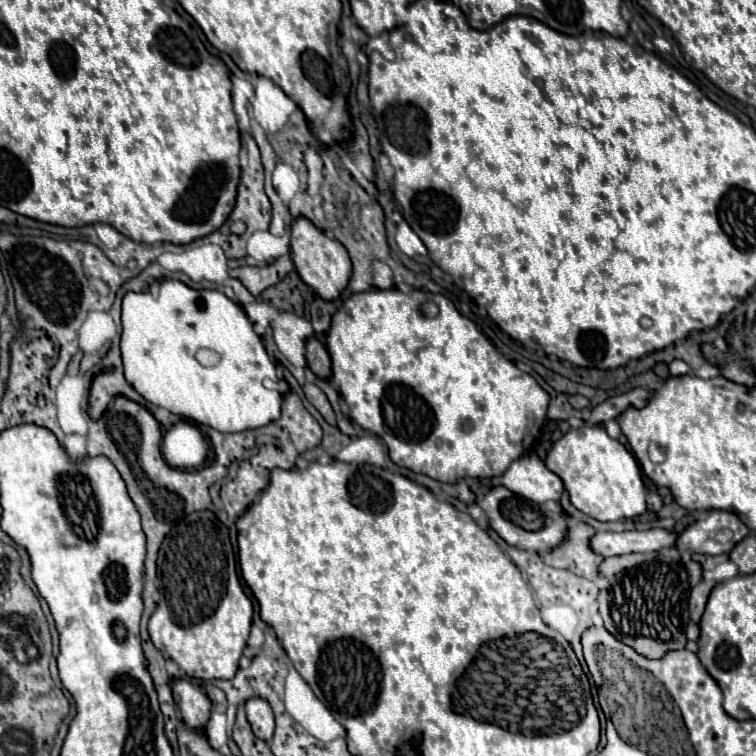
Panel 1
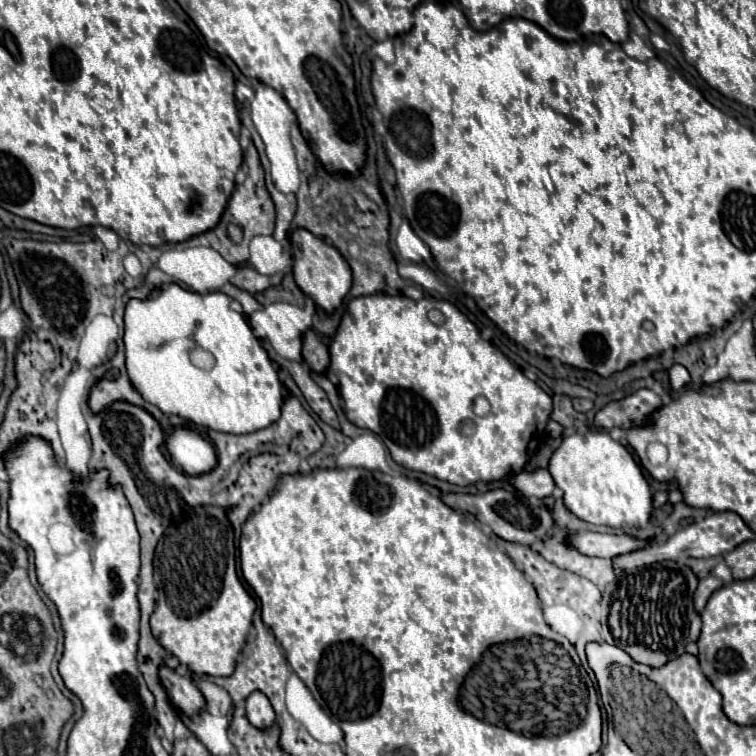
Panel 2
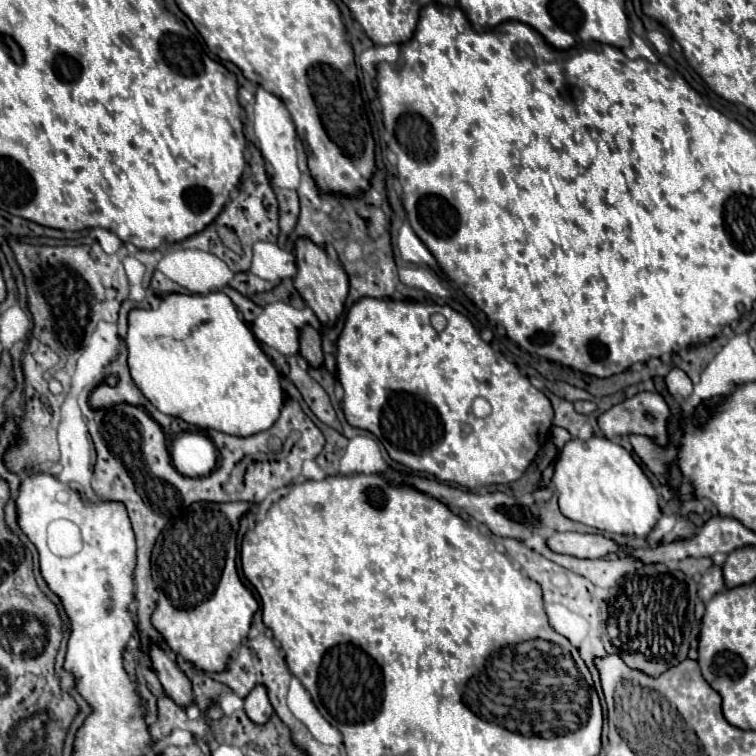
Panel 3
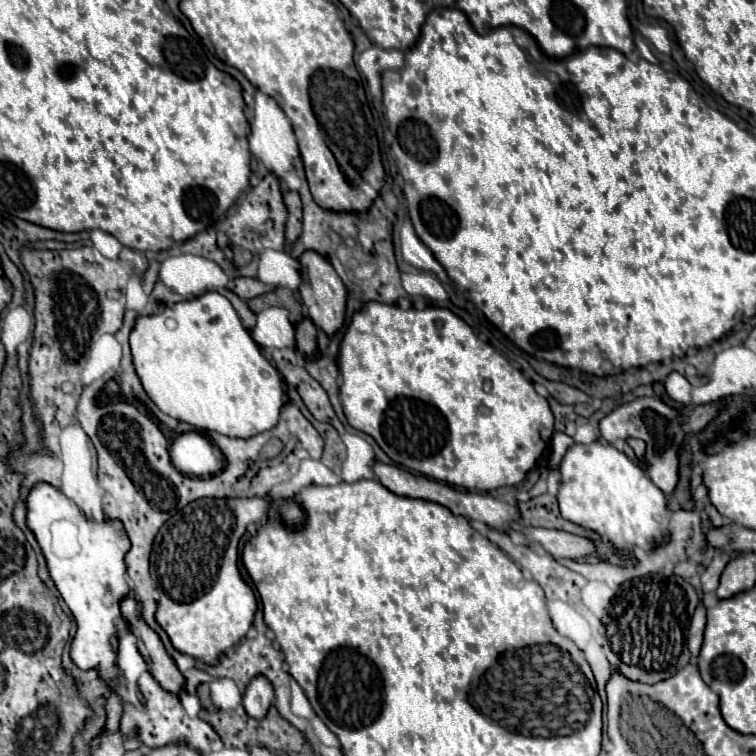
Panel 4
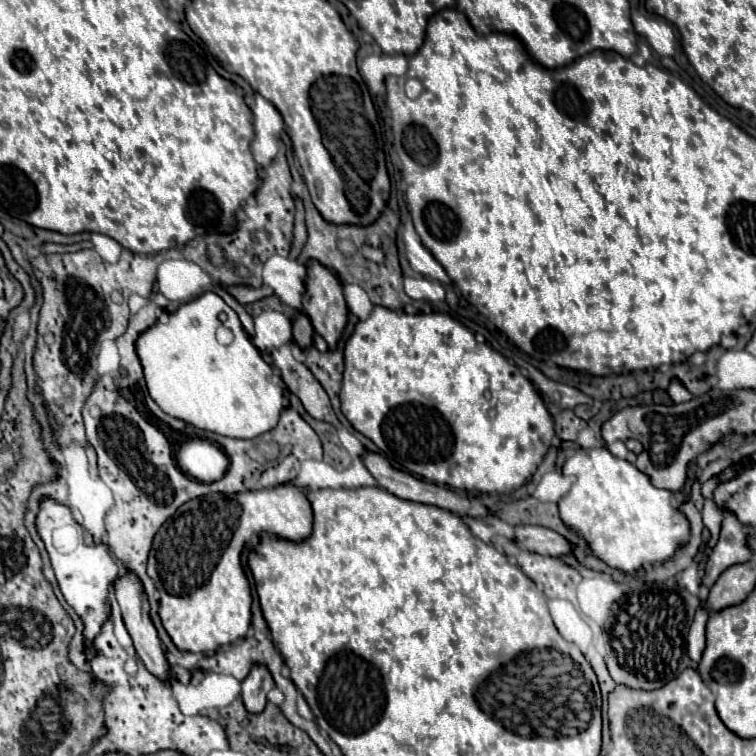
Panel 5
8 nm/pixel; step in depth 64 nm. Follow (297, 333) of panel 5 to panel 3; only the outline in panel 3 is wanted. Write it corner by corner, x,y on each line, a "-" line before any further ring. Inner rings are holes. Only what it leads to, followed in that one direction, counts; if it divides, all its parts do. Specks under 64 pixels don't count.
310,324
302,326
302,330
300,330
300,354
310,366
314,366
314,368
322,366
320,334

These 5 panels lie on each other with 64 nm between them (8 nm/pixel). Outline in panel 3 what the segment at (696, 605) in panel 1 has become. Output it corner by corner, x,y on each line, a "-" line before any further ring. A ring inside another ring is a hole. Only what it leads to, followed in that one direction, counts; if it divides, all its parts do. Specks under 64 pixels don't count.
712,564
712,568
702,576
698,584
698,596
700,600
710,600
714,594
724,590
724,580
722,580
722,566

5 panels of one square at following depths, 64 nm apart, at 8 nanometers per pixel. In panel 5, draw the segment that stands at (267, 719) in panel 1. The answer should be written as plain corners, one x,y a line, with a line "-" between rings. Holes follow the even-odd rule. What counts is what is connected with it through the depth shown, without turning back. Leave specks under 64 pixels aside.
254,664
248,676
242,680
242,702
248,712
262,712
266,706
266,694
274,688
272,674
264,664

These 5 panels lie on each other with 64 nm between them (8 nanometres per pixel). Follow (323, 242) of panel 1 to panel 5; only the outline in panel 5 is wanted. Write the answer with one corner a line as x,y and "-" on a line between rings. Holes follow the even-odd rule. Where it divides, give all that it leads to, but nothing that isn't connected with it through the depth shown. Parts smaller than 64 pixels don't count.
314,260
308,262
308,282
302,298
302,310
308,314
314,332
326,340
330,350
334,350
346,328
348,310
338,278

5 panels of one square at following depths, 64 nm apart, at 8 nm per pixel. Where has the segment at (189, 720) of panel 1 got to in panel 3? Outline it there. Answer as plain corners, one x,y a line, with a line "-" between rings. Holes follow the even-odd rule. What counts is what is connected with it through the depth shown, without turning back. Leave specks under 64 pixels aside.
148,640
148,642
144,642
144,646
150,656
152,670
156,672
164,692
168,696
172,696
172,700
176,700
176,704
180,704
180,706
190,704
192,702
192,686
190,686
190,680
178,668
178,664
174,660
170,660
166,656
166,652
156,642

